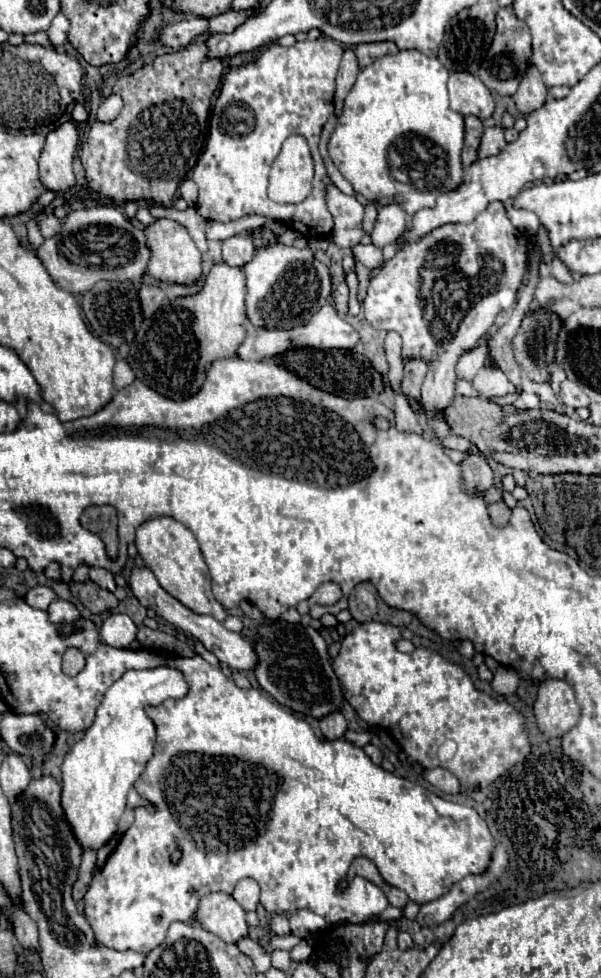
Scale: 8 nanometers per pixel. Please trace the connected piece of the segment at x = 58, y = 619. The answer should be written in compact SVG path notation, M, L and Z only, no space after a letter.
M58 599L52 602L48 608L48 616L52 624L72 624L78 622L82 618L80 610L63 599Z

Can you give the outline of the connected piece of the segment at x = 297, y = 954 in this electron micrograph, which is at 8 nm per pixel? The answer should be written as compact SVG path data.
M302 940L302 942L290 952L290 956L292 956L294 962L308 962L308 958L310 958L312 952L314 952L314 948L312 948L306 940Z

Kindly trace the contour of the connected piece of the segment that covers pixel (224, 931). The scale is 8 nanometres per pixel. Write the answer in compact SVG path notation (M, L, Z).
M224 892L202 896L196 910L196 920L204 930L220 936L226 944L234 944L248 934L244 908Z

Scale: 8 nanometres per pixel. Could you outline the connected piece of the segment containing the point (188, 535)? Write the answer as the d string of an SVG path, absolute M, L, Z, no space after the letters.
M168 516L148 518L136 530L136 548L146 568L154 572L160 586L176 600L180 600L186 608L194 610L196 614L208 614L218 622L224 622L228 618L226 608L212 596L208 566L200 552L200 544L190 528Z

